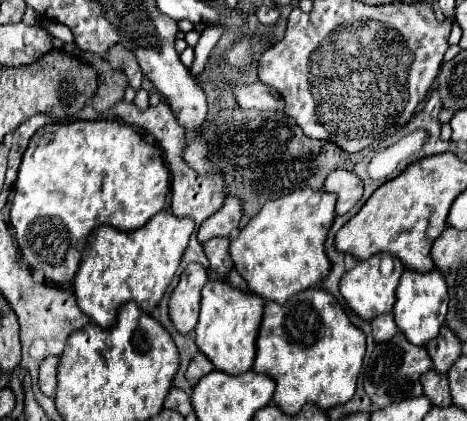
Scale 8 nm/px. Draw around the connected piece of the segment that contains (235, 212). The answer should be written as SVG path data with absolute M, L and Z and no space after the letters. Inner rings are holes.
M227 197L225 205L215 215L211 215L201 223L197 239L203 243L213 237L229 237L237 229L241 215L243 213L239 209L239 201L235 201L235 197Z

